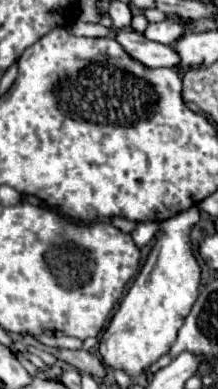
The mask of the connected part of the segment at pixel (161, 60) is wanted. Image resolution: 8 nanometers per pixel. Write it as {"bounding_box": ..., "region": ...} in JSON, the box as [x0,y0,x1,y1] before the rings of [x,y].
{"bounding_box":[115,28,181,68],"region":[[[131,28],[117,32],[115,40],[127,50],[127,54],[131,54],[131,58],[145,64],[147,68],[161,68],[161,66],[175,68],[181,64],[181,56],[173,46],[151,42]]]}

